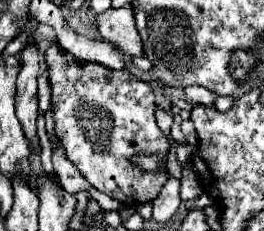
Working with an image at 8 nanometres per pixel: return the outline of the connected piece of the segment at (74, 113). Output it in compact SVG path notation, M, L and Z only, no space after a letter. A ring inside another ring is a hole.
M59 43L47 49L45 65L49 69L55 133L67 159L97 191L111 199L129 205L153 201L167 181L165 171L147 173L129 161L135 153L153 151L163 157L169 151L169 141L155 123L153 89L129 71L111 71L99 63L79 61L71 53L63 53Z

